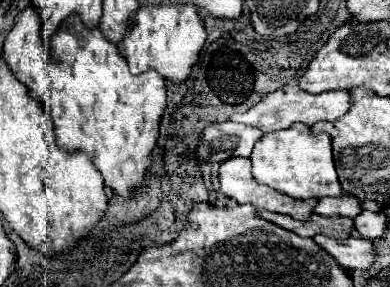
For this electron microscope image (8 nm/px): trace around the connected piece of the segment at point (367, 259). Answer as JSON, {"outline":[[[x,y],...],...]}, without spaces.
{"outline":[[[316,235],[314,241],[324,251],[328,251],[346,271],[368,269],[374,261],[372,241],[358,239],[358,237],[346,237],[344,241],[336,241],[336,239],[330,239],[326,235]]]}

